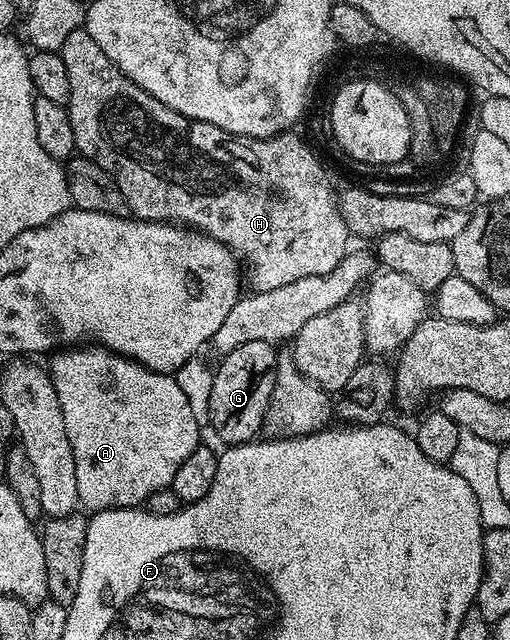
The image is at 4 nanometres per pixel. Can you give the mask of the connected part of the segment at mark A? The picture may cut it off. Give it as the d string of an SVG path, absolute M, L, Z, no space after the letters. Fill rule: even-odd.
M90 346L87 352L74 352L78 350L58 350L49 357L48 371L52 386L56 386L56 398L60 398L60 414L64 414L64 430L68 430L68 442L72 442L72 458L76 462L76 490L78 491L78 503L84 509L90 508L91 513L103 512L109 508L136 508L145 505L148 494L156 494L156 490L170 487L172 478L176 478L176 470L180 470L180 462L192 454L200 446L198 432L200 426L196 417L188 406L188 398L184 398L180 386L174 380L173 375L164 372L153 372L129 360L119 352L111 352L101 346Z

